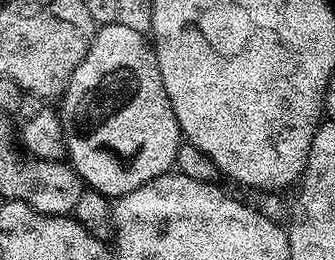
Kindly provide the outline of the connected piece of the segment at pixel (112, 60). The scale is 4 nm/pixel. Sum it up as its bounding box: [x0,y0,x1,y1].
[59,23,183,198]

